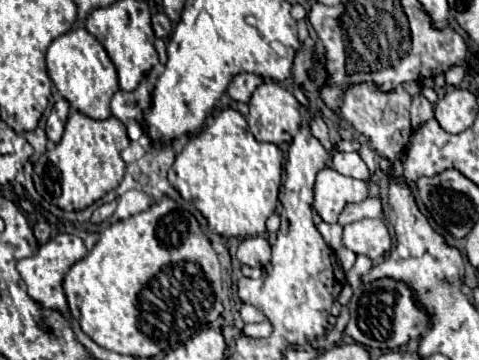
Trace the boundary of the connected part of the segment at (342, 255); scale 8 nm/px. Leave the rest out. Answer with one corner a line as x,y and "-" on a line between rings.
339,248
335,250
335,256
339,260
339,264
343,266
343,270
349,270
355,264
355,252
349,252
347,248

